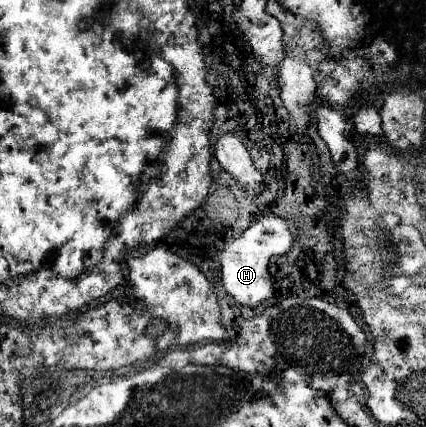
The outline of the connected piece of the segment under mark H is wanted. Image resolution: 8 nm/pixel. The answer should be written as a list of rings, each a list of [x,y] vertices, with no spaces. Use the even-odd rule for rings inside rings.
[[[265,216],[249,226],[239,238],[233,238],[221,250],[221,282],[225,290],[243,306],[257,306],[273,296],[267,262],[275,254],[287,254],[293,246],[293,236],[297,236],[297,226],[291,220],[283,220],[279,216]],[[289,222],[289,228],[287,228]],[[291,230],[291,232],[289,232]],[[293,234],[293,236],[291,236]]]

